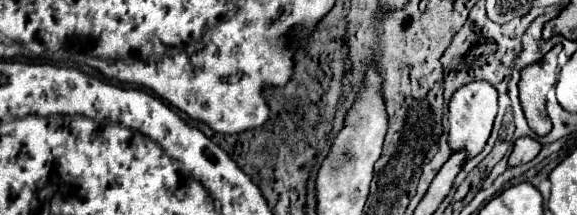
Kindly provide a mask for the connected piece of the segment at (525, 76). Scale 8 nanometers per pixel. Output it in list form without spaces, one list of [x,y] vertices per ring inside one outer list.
[[[543,62],[525,66],[525,70],[521,70],[521,80],[519,80],[521,106],[531,130],[537,132],[539,136],[549,134],[551,130],[551,122],[545,112],[545,96],[555,84],[555,80],[557,80],[555,72],[547,70]]]

